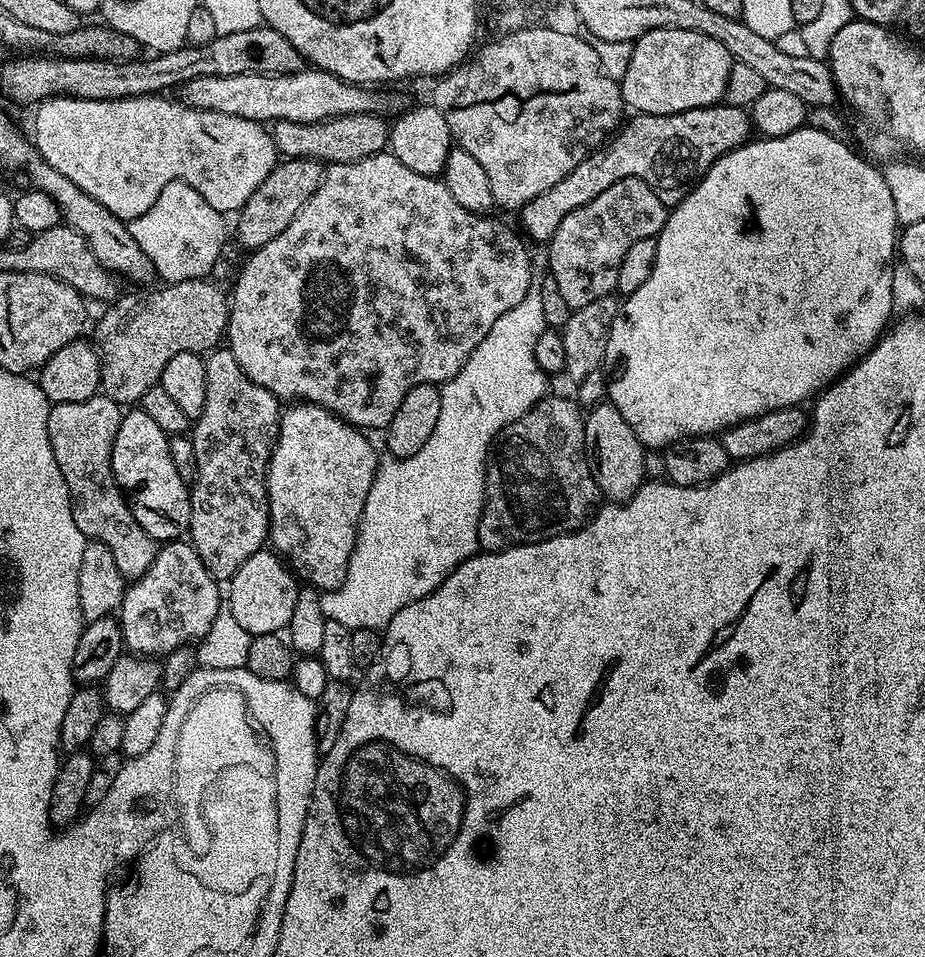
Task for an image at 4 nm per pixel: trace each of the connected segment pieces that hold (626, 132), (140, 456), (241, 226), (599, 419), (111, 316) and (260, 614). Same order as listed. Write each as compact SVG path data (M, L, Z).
M727 102L711 104L708 108L682 110L678 114L650 114L649 116L636 114L631 118L633 120L629 124L627 121L607 143L597 148L595 152L591 152L582 162L578 162L578 166L574 166L574 170L570 170L570 174L566 174L562 182L554 182L550 190L538 194L538 198L530 201L525 208L519 209L518 216L524 223L525 233L528 231L534 239L541 242L551 240L554 230L558 230L558 224L562 222L562 218L566 218L566 214L570 214L570 210L578 210L578 206L586 206L590 198L598 198L602 190L614 186L614 182L627 176L639 176L642 182L646 182L646 186L650 186L650 190L654 190L654 194L658 194L658 198L662 198L664 205L681 204L688 197L690 186L703 178L718 158L749 143L754 132L751 115L745 109L736 108Z
M136 406L121 415L112 451L116 484L131 504L138 526L142 526L142 530L146 530L146 534L150 534L157 542L181 539L187 533L192 513L190 486L182 474L178 474L178 466L174 466L169 439L162 426L158 426L150 414Z
M281 159L276 168L270 170L262 186L258 186L254 194L250 194L250 198L235 217L235 220L237 219L235 239L245 249L248 247L248 250L255 250L266 246L270 238L282 234L282 230L286 230L286 226L294 222L294 214L298 214L298 210L302 210L304 203L318 190L318 186L324 180L325 171L325 165L318 160Z
M601 402L595 408L587 409L584 418L584 443L588 449L588 465L592 468L592 477L600 488L601 497L612 502L623 502L630 499L640 485L645 483L645 447L634 430L630 430L630 422L626 422L626 418L618 414L611 402Z
M201 278L199 280L183 280L177 284L160 287L164 288L158 289L157 292L136 290L140 292L132 292L129 296L121 295L115 303L105 307L108 309L105 310L104 317L96 324L94 344L100 353L100 387L103 395L111 398L115 404L135 405L144 397L146 390L157 387L162 370L166 370L166 362L170 362L170 358L174 358L174 354L183 352L204 354L215 349L219 345L216 344L219 340L221 343L225 339L228 331L230 296L225 289L224 292L220 289L223 287L219 283L208 278Z
M275 551L256 552L250 558L246 558L246 562L242 562L242 566L232 575L227 585L227 611L234 614L238 626L242 626L242 630L246 630L252 637L267 632L279 633L287 629L290 614L294 614L294 602L298 591L295 579L297 580L297 577L293 569Z

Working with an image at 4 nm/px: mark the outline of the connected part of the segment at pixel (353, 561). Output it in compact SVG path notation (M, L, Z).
M539 290L528 292L514 310L506 310L506 314L490 326L490 334L478 342L462 370L454 374L454 378L444 381L440 388L442 410L438 414L438 426L434 426L434 434L426 438L426 446L422 446L418 454L388 458L385 464L383 461L377 467L370 494L366 494L366 506L360 519L356 545L350 554L346 578L339 588L325 591L320 598L321 606L330 610L331 619L354 622L358 628L383 630L402 606L410 606L410 602L418 602L418 598L430 594L460 563L477 555L488 449L507 424L522 418L522 414L543 400L549 391L549 377L536 358L536 339L545 327L542 294Z

